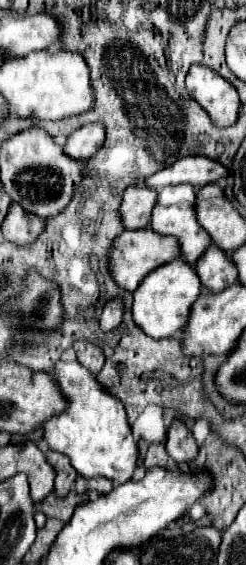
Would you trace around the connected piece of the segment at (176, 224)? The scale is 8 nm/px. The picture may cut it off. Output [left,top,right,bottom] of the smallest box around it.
[151,184,213,266]

